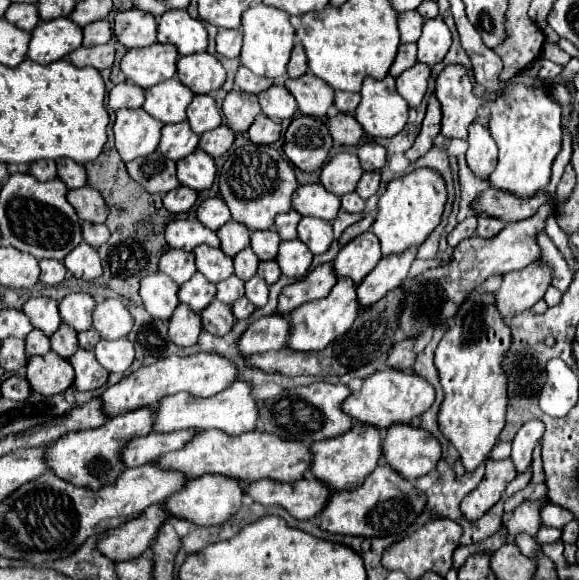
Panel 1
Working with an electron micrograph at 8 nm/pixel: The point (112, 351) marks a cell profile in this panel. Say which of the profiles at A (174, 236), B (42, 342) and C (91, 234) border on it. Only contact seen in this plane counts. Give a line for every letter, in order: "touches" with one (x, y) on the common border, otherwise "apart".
A: apart
B: apart
C: apart

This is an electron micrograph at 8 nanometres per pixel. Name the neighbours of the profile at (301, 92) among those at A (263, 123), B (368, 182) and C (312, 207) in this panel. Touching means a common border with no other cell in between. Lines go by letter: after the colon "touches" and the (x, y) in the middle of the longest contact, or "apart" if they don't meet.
A: apart
B: apart
C: apart

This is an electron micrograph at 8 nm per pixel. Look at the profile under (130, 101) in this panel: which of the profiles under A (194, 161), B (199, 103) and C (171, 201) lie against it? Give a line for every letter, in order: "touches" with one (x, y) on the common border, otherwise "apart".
A: apart
B: apart
C: apart

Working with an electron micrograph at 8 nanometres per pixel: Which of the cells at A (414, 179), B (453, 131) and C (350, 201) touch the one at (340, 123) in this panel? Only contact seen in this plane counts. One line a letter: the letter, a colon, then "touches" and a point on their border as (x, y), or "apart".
A: apart
B: apart
C: apart

